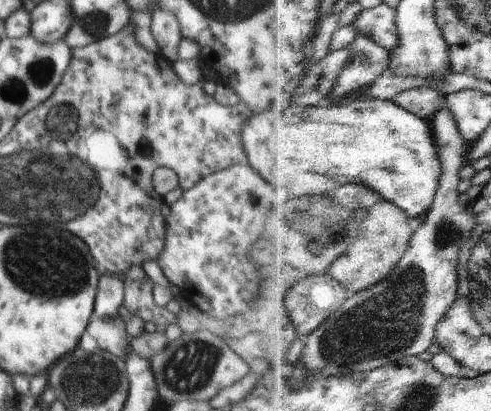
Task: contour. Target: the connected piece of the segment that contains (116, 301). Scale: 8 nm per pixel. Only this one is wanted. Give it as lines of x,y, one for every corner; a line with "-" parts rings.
102,273
99,275
93,315
99,319
117,317
125,297
124,283
120,276

